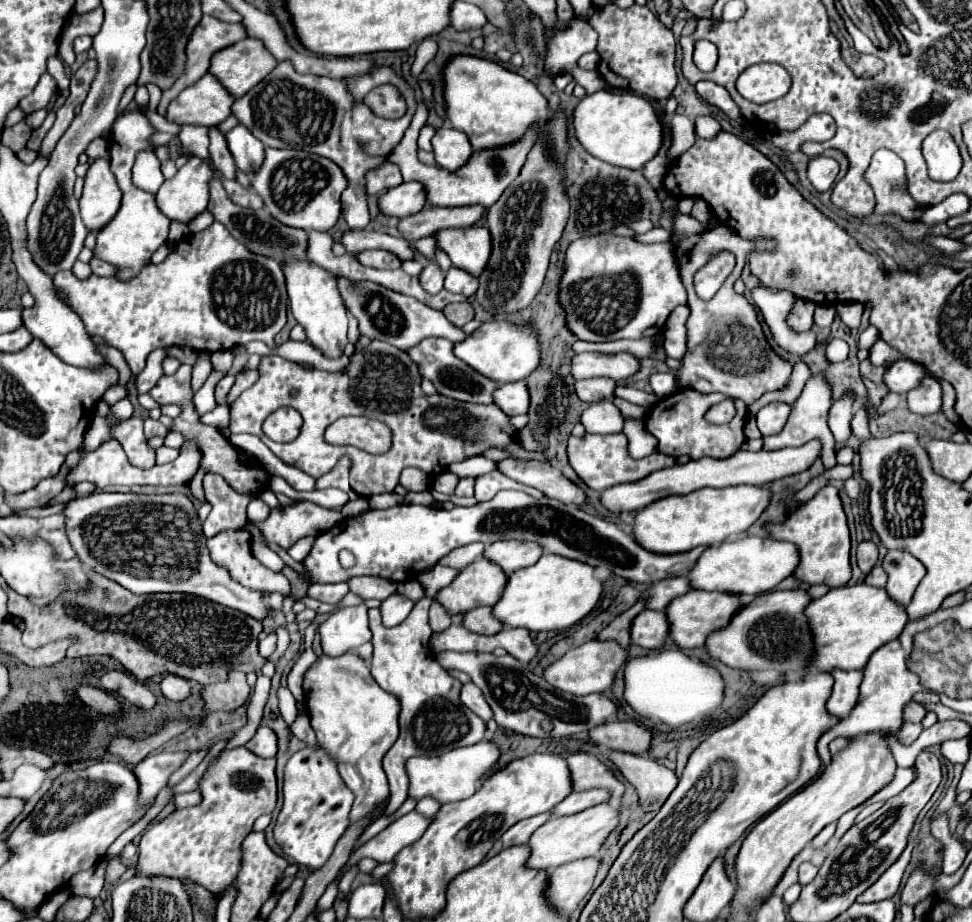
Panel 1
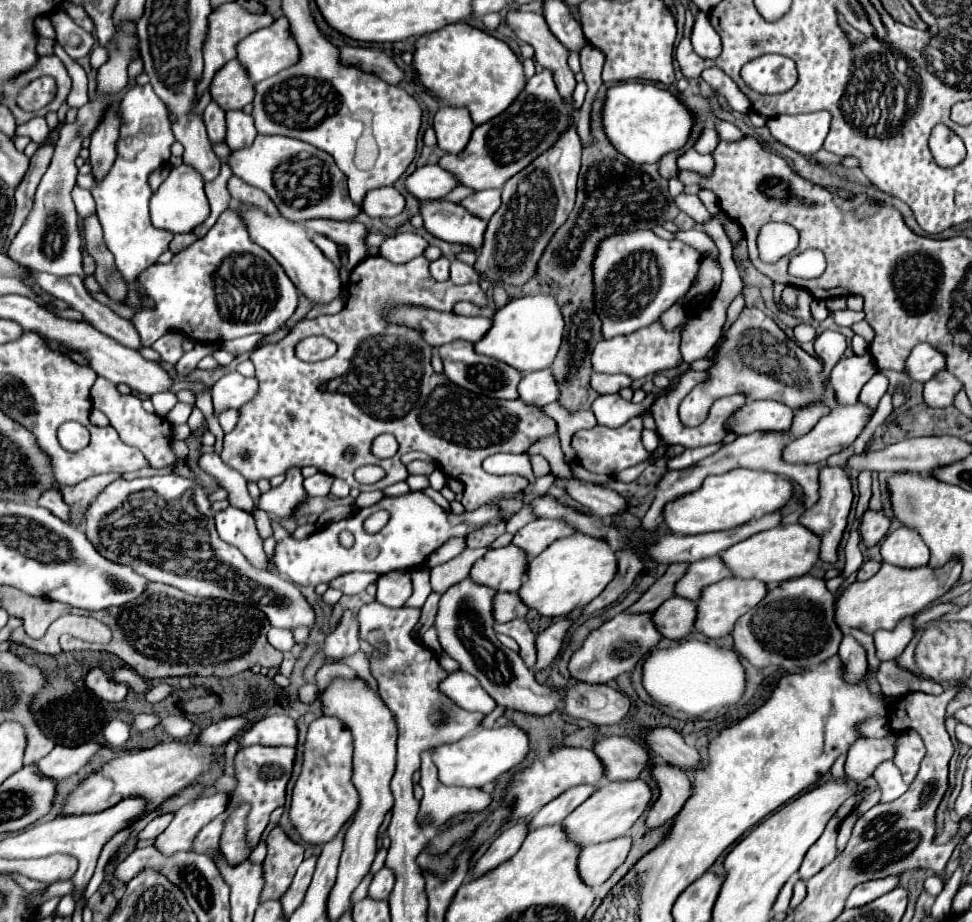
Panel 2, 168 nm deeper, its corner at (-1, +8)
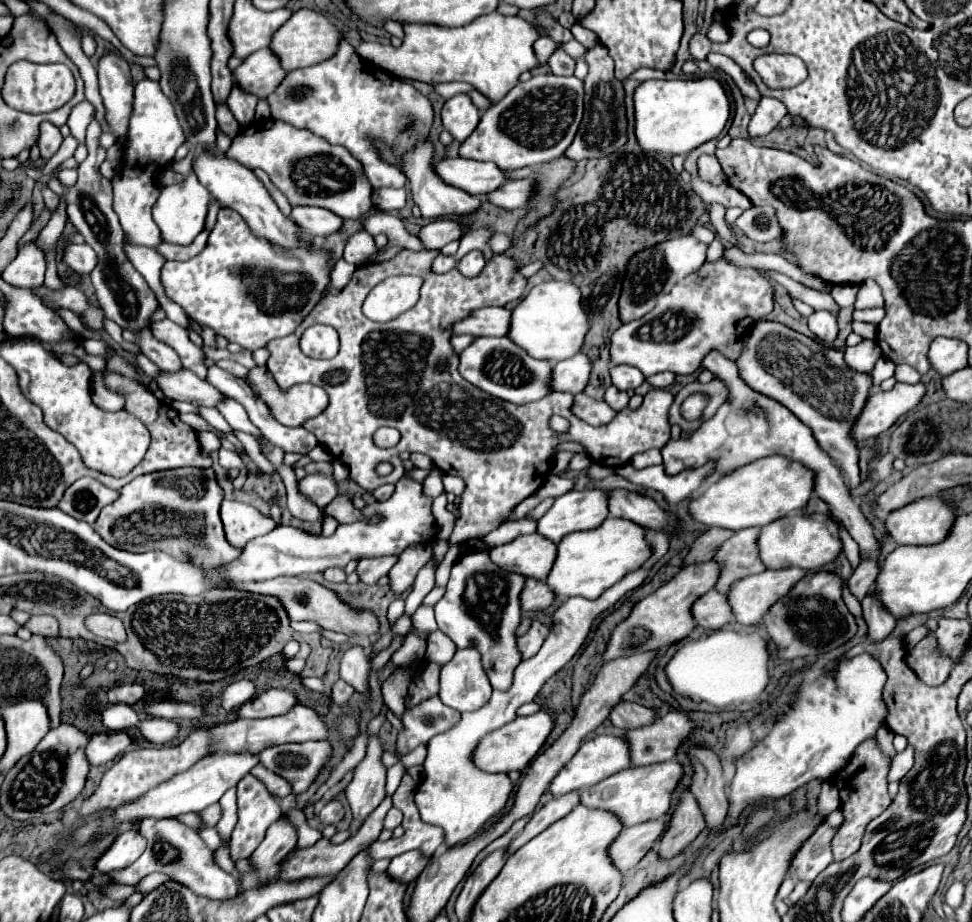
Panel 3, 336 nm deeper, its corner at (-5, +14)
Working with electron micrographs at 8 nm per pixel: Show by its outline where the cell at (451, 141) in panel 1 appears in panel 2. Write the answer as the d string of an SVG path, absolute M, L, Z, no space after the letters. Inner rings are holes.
M441 107L435 113L433 129L437 133L437 145L447 153L461 153L469 143L475 129L471 115L463 107Z

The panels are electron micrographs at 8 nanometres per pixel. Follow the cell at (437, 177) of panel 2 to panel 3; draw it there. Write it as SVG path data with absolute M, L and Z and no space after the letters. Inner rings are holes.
M461 157L439 161L435 165L435 173L447 185L459 187L471 195L485 195L505 181L505 171L497 169L497 165Z

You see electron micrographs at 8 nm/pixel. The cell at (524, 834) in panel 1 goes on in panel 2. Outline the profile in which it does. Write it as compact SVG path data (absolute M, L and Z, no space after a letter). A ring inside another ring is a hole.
M515 823L509 829L501 831L495 837L495 841L489 845L489 849L477 859L477 863L473 867L473 879L493 871L495 867L499 867L501 863L511 859L519 851L525 835L527 835L527 825L525 823Z

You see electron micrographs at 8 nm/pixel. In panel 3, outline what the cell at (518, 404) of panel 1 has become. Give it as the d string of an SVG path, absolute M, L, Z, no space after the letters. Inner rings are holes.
M577 353L571 359L559 361L553 365L551 377L549 377L549 387L553 391L567 391L567 393L581 393L583 387L587 385L587 377L591 371L591 363L587 357Z

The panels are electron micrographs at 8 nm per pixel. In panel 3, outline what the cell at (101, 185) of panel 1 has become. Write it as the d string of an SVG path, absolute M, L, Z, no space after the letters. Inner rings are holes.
M109 53L99 61L97 75L105 105L105 119L115 139L121 141L127 135L133 107L133 81L129 63L123 57L115 57Z

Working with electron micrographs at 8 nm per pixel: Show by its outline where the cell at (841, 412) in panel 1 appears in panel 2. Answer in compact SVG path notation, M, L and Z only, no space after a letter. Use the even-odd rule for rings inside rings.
M871 353L839 359L829 377L839 405L855 405L861 387L875 375L875 371L877 367L875 359L871 359Z

